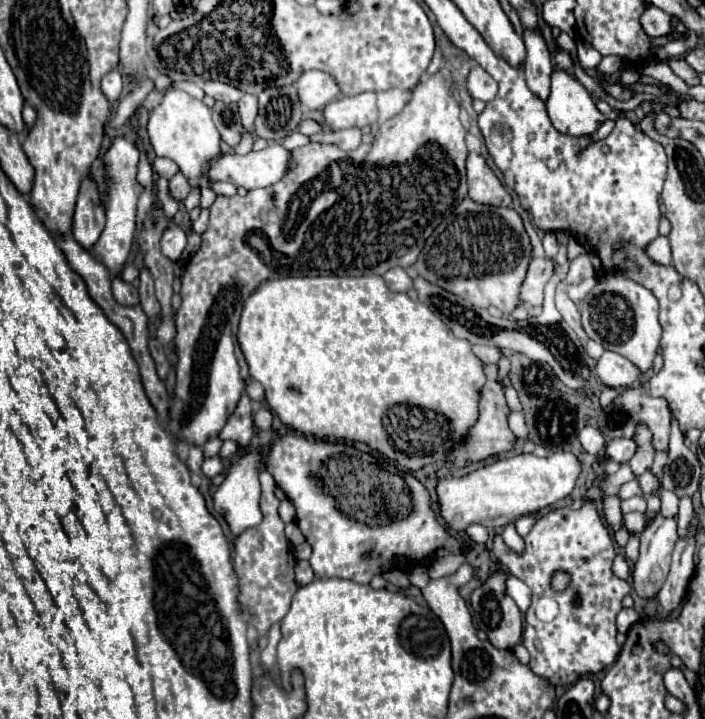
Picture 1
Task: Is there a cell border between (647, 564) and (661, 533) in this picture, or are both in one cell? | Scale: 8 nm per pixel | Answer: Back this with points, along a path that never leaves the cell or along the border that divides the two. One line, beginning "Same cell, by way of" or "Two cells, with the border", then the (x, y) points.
Same cell, by way of (654, 549)

